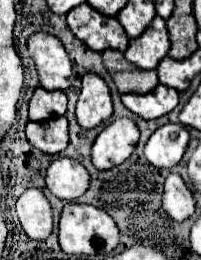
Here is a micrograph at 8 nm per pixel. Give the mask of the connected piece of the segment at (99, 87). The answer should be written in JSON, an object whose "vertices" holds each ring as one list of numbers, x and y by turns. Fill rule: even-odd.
{"vertices":[[98,74,82,76,82,90,76,104,78,124,86,130,106,122,112,116,112,100,106,82]]}

